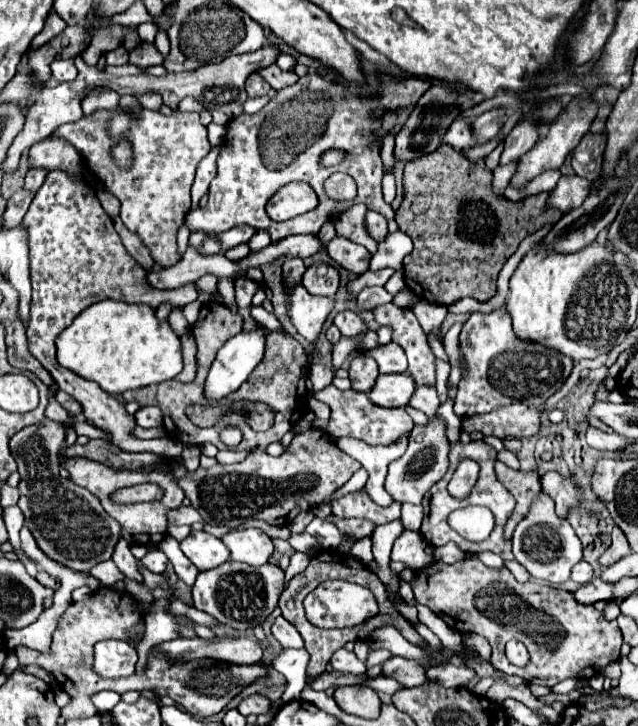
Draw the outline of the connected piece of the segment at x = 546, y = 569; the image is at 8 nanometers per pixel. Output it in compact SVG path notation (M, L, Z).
M537 493L529 507L529 513L519 521L513 533L513 555L515 559L537 579L553 585L569 579L571 567L583 559L583 547L579 537L567 519L555 513L555 503L547 493Z

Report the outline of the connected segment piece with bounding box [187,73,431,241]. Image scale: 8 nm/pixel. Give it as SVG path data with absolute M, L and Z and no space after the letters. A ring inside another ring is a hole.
M377 73L379 89L371 95L349 89L341 81L333 81L329 91L313 91L311 75L299 77L295 85L279 89L275 97L255 115L241 113L227 123L225 149L217 157L217 177L209 187L209 201L205 207L191 209L187 213L187 225L191 231L203 229L205 233L227 231L237 225L249 225L253 229L267 231L271 241L281 241L289 235L313 233L335 215L335 211L345 209L343 203L331 203L323 191L323 183L333 173L347 173L355 179L357 197L353 203L365 203L369 209L383 213L387 219L395 217L391 205L381 197L381 143L377 131L381 129L381 113L395 113L409 105L415 105L425 89L431 87L429 79L421 77L393 77ZM329 149L345 151L345 159L339 165L323 167L321 155ZM291 181L307 181L315 193L321 197L321 207L307 213L305 217L295 217L285 223L267 223L265 203L277 187Z

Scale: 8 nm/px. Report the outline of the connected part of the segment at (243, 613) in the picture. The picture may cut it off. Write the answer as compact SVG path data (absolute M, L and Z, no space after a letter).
M225 561L223 565L201 571L193 585L193 603L199 611L209 613L219 623L225 623L237 631L247 631L259 627L267 615L277 607L279 595L283 591L283 569L279 565L265 563L261 567Z

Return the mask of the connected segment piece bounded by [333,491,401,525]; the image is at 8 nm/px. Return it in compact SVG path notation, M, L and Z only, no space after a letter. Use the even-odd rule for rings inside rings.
M361 491L333 501L333 515L335 517L339 517L339 519L357 517L357 519L373 521L377 525L399 519L399 509L401 509L399 503L393 503L391 507L379 507L371 501L371 497L367 493L361 495Z

